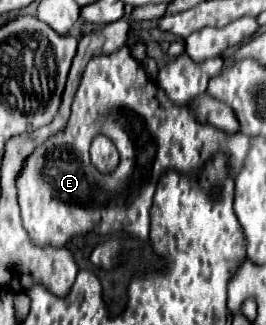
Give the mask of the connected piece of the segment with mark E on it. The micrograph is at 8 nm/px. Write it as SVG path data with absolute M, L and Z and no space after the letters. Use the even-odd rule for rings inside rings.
M124 46L116 54L94 56L82 74L66 128L54 132L26 158L26 170L18 176L16 186L22 210L22 226L34 246L58 248L76 234L96 232L106 236L116 230L124 230L146 240L150 224L148 210L158 176L162 172L178 170L180 174L196 176L202 172L204 164L220 152L230 156L228 162L232 180L244 168L244 160L250 150L248 136L242 132L228 134L212 124L200 124L188 106L170 102L152 82L148 100L146 88L134 80L138 68L140 64ZM164 98L166 104L160 104ZM98 134L108 136L118 148L118 172L132 170L134 174L106 176L94 168L88 148L92 138ZM126 164L132 168L126 168Z

